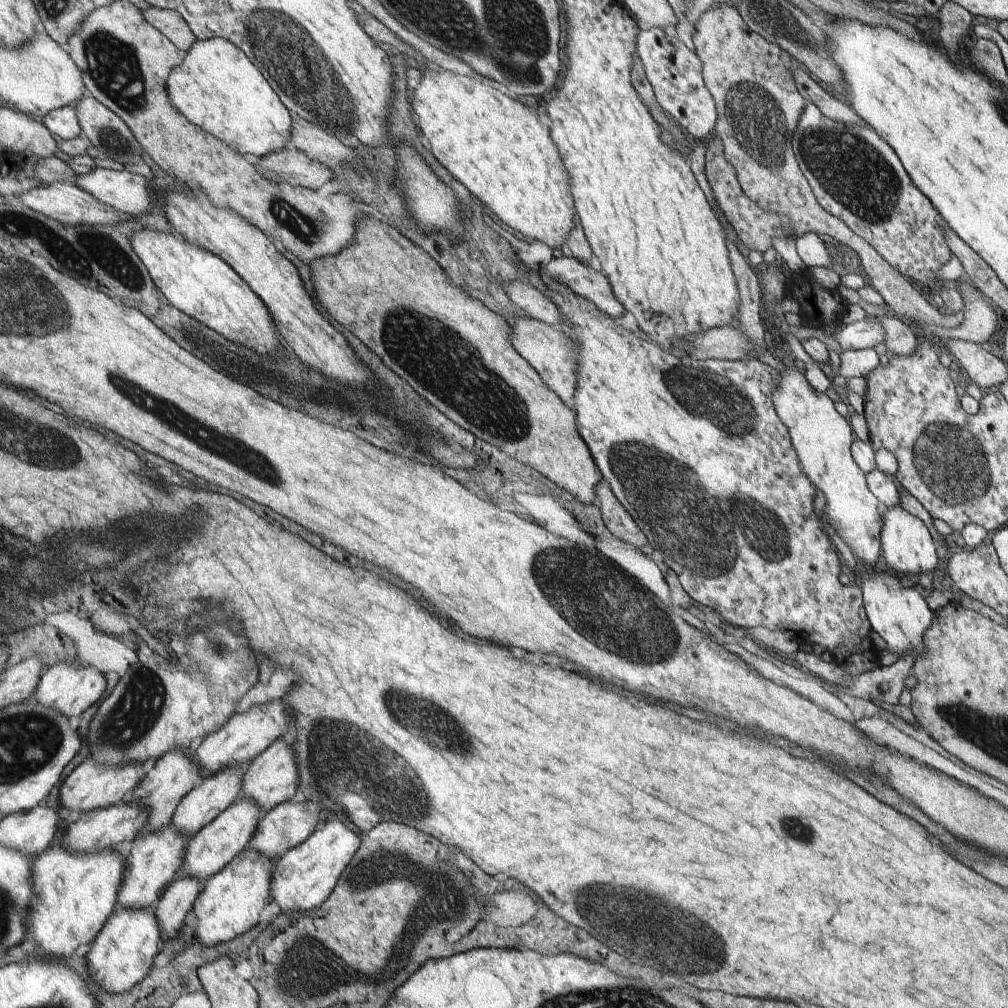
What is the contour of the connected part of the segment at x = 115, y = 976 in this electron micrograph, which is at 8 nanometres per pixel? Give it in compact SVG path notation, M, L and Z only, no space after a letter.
M122 909L116 911L90 944L86 955L88 974L93 987L104 989L108 994L122 994L132 989L149 975L154 956L158 950L167 948L162 942L159 924L152 909Z

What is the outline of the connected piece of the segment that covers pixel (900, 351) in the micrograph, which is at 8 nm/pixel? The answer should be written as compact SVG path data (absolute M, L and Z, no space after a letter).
M889 314L878 317L878 322L883 326L885 337L884 344L887 350L895 355L909 355L917 347L917 331L913 331L896 315Z

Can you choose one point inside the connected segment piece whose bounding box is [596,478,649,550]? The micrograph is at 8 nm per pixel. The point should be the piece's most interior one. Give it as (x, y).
(617, 519)

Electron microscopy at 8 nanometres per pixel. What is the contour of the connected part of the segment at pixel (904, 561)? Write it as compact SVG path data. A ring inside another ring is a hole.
M898 505L880 507L883 523L881 524L882 556L890 568L898 575L902 572L934 572L938 565L937 544L933 541L929 528L916 515L910 514Z

